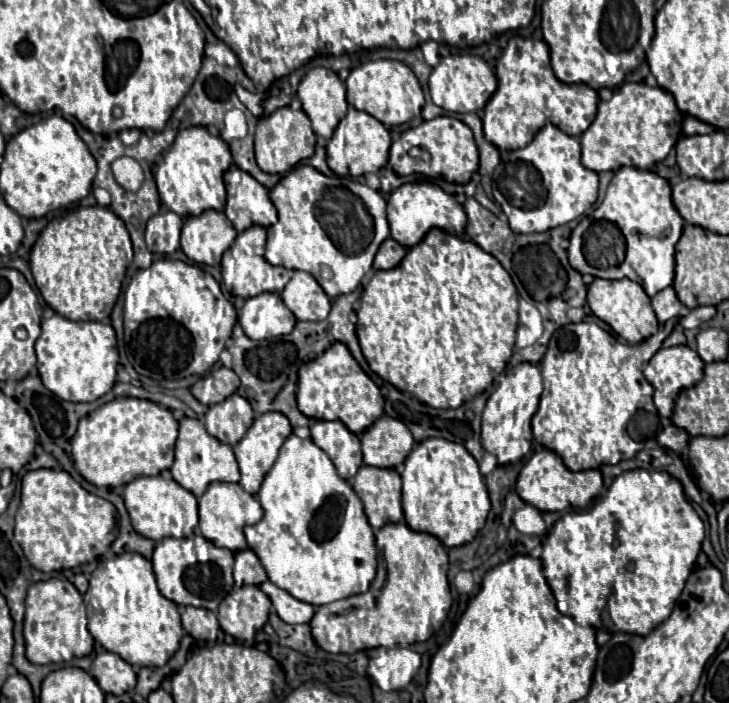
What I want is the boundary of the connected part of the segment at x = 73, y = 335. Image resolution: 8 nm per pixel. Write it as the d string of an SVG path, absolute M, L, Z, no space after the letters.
M53 315L41 323L41 335L35 341L37 369L43 385L65 401L95 401L111 391L119 363L117 339L111 325L75 323L63 315Z

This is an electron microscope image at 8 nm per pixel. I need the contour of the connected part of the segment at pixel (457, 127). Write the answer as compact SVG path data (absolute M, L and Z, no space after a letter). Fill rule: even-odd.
M443 115L443 117L435 117L431 121L423 121L419 127L405 131L401 135L401 139L397 139L391 145L389 165L397 175L423 173L431 179L445 179L449 183L467 183L479 167L479 151L475 147L475 139L473 139L471 129L463 121ZM413 147L427 151L431 155L429 161L411 157L409 149L413 149Z

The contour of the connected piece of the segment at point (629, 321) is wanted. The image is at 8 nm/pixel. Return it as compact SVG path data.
M595 279L589 285L587 303L601 321L605 321L621 339L625 339L631 345L641 343L643 339L647 339L659 331L659 321L651 307L651 299L645 295L643 287L631 279L619 279L619 281Z

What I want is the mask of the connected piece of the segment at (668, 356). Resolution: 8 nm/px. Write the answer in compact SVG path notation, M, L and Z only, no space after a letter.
M677 345L669 349L659 349L651 357L649 365L649 369L655 371L655 377L651 381L655 389L655 407L661 417L671 417L673 403L679 391L701 381L705 363L687 345Z

